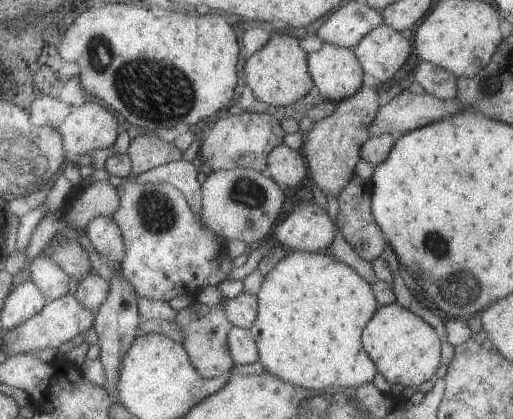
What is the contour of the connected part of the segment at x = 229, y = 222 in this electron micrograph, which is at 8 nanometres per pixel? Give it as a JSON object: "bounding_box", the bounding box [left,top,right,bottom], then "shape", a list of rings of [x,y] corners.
{"bounding_box":[202,168,285,244],"shape":[[[246,168],[212,171],[202,184],[202,222],[219,237],[231,240],[243,240],[246,244],[267,237],[277,224],[281,208],[285,204],[283,189],[271,177],[265,177],[259,171]]]}

